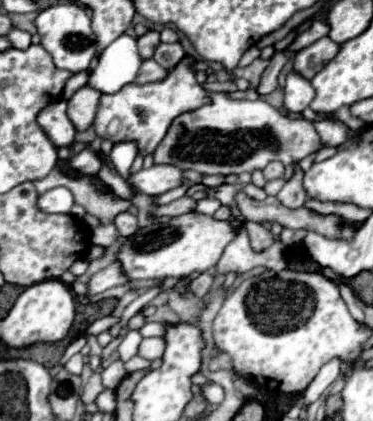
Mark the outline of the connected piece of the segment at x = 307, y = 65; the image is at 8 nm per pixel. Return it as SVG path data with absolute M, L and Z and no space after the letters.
M329 36L319 38L311 46L305 46L295 54L293 70L311 80L327 62L331 62L331 58L335 58L335 54L339 52L339 46L341 44L333 42Z

